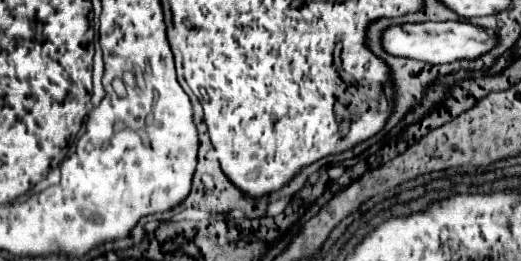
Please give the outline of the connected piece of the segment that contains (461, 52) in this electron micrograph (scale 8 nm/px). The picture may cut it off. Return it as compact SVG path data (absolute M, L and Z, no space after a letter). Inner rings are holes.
M424 22L392 26L382 34L384 50L394 56L406 56L428 64L448 64L460 60L478 60L498 44L496 30L486 30L470 22Z

